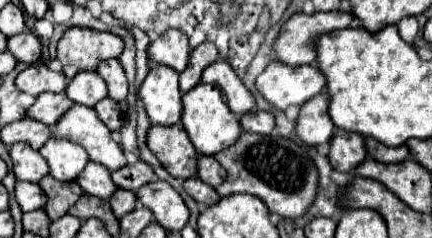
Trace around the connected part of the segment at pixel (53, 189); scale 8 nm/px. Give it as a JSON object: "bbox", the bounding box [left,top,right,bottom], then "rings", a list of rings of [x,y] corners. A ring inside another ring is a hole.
{"bbox":[37,176,83,220],"rings":[[[43,176],[37,182],[43,190],[43,194],[47,196],[47,204],[43,206],[45,214],[51,220],[57,220],[61,216],[67,214],[67,210],[79,200],[79,196],[83,194],[77,182],[57,182],[51,176]]]}

